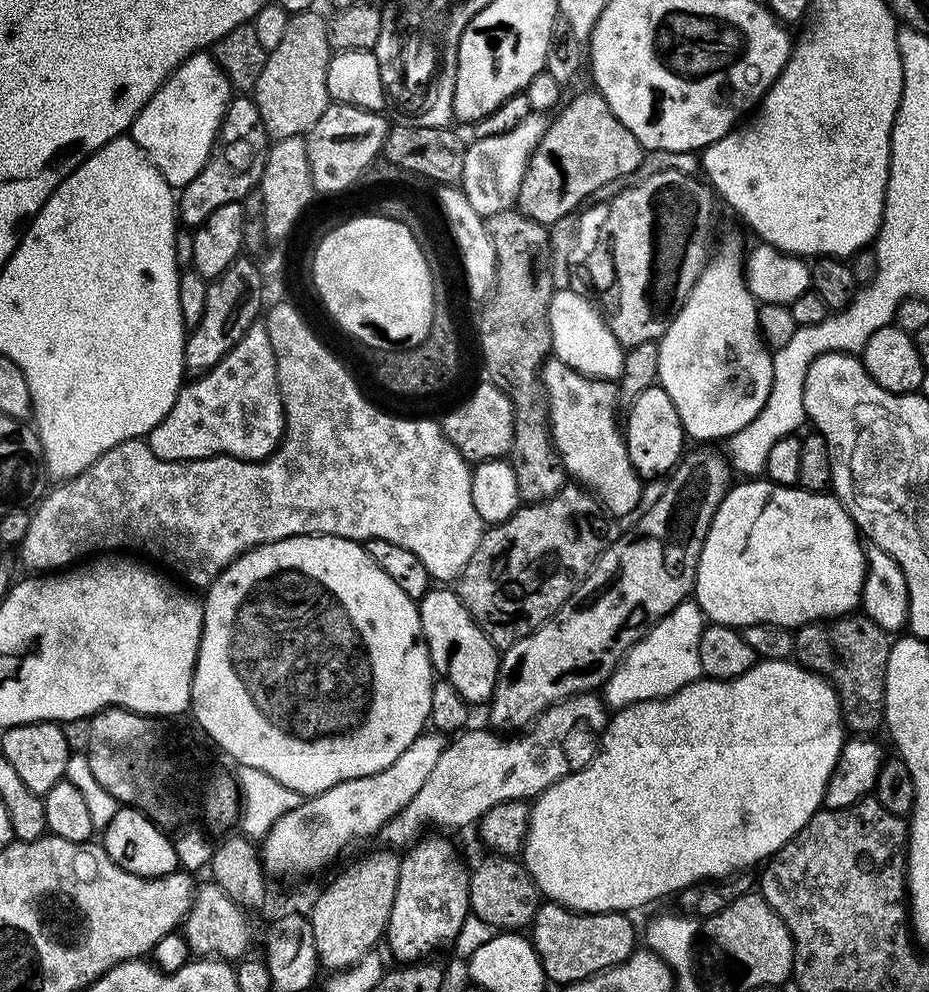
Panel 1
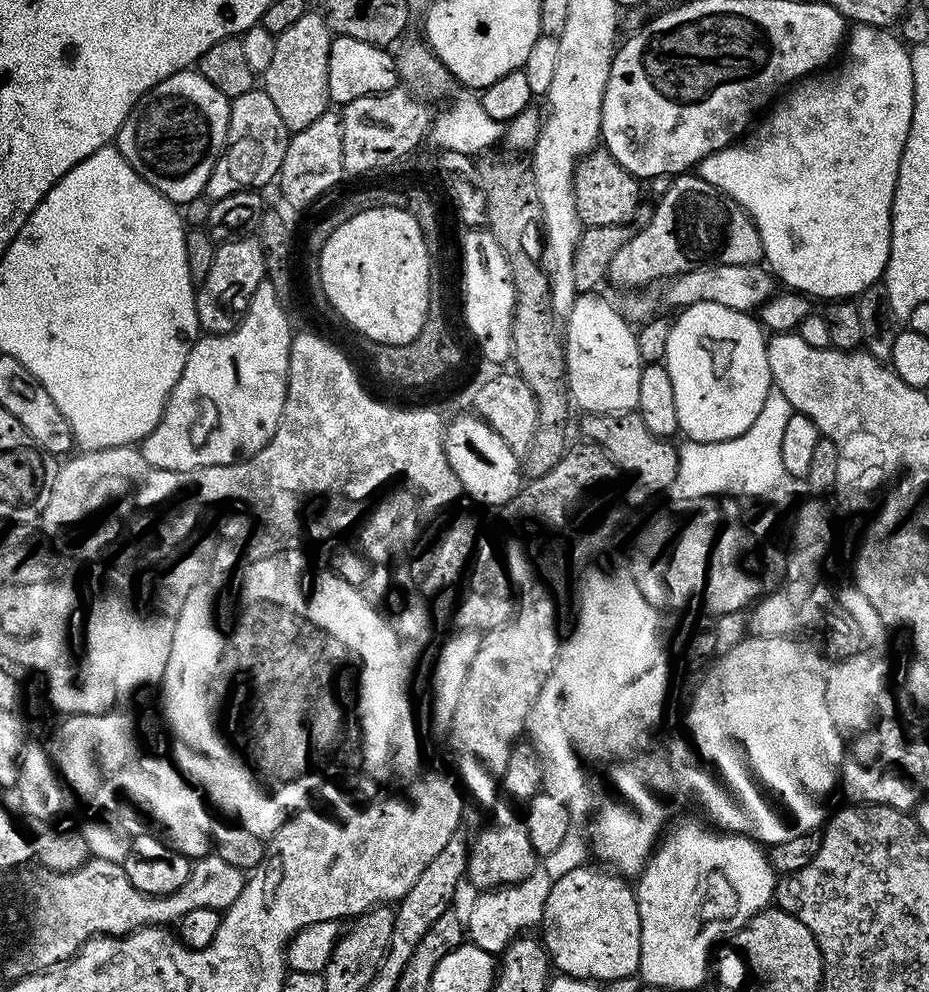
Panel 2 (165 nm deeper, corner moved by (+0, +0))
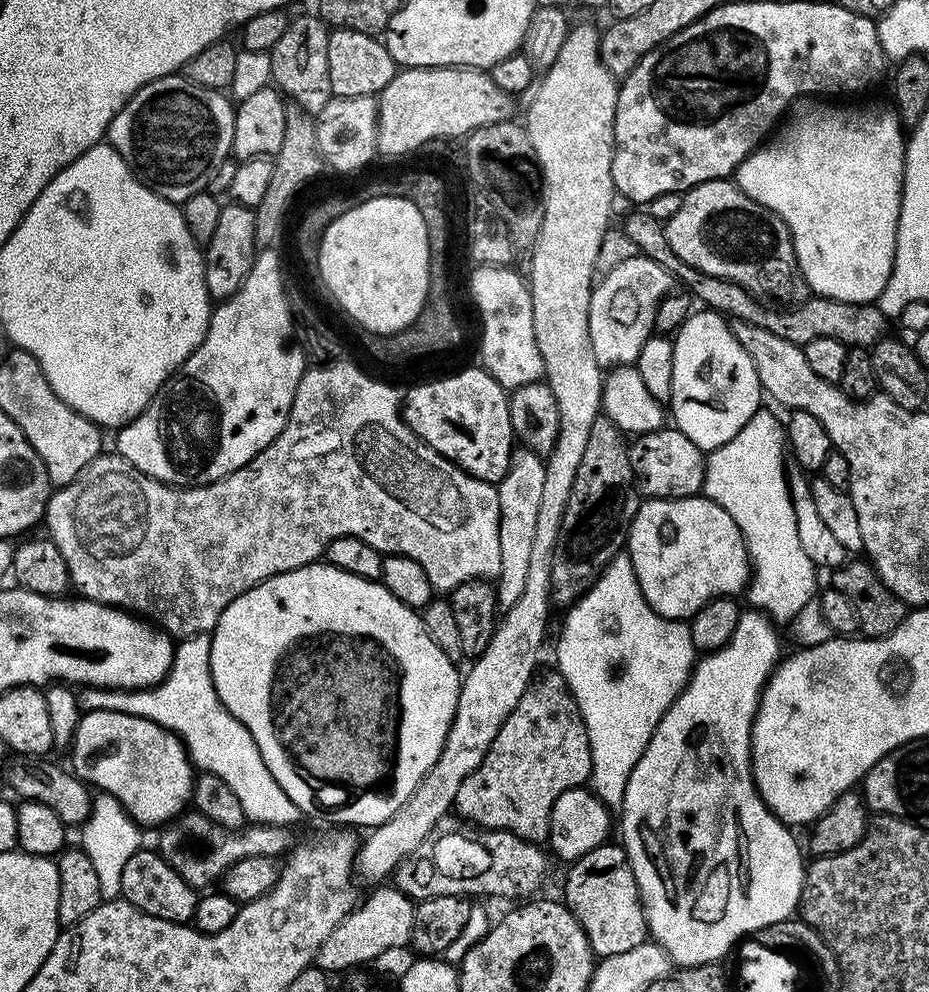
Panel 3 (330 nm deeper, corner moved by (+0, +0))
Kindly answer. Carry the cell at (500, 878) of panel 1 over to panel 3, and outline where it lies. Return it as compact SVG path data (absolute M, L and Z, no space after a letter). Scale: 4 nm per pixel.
M551 670L544 677L533 679L526 694L518 702L516 709L502 722L498 738L490 742L486 758L458 786L454 812L461 821L471 822L477 829L493 828L514 834L532 844L543 845L550 830L550 810L558 802L558 794L567 788L579 788L589 783L592 775L592 747L586 730L586 722L578 710L578 702L572 697L568 683L559 671Z

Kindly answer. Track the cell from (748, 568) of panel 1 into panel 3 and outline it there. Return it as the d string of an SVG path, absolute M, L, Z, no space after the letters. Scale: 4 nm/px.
M703 494L678 498L677 500L657 500L655 498L645 499L643 503L641 503L640 509L636 511L636 517L628 531L626 551L630 558L630 562L634 566L634 574L638 578L638 586L642 590L646 602L659 616L665 616L671 620L682 620L685 622L691 621L694 613L698 610L702 610L702 606L706 606L711 600L739 597L739 592L741 595L741 593L747 589L749 581L752 579L752 563L749 560L747 544L744 541L742 533L740 533L738 525L735 524L733 518L731 518L730 514L728 514L722 506L715 504L714 501L709 500Z

